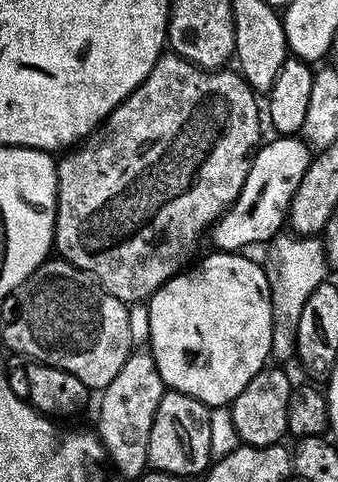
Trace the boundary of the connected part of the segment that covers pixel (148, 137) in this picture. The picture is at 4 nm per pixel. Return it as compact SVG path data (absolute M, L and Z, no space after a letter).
M160 55L159 60L149 70L149 74L142 82L103 119L103 123L99 127L83 137L80 143L74 145L66 153L68 156L64 160L60 159L57 164L59 201L55 211L54 251L62 259L68 260L73 266L80 268L82 272L88 272L90 276L94 276L95 281L104 290L113 294L113 298L122 300L128 306L134 305L134 300L146 301L165 281L184 271L185 265L188 263L186 260L195 252L195 243L198 242L199 235L203 231L204 235L241 194L251 169L251 161L261 144L261 139L259 140L261 104L255 101L258 100L256 93L251 91L251 87L243 81L243 77L239 75L238 71L227 72L228 70L198 68L181 55L167 55Z

